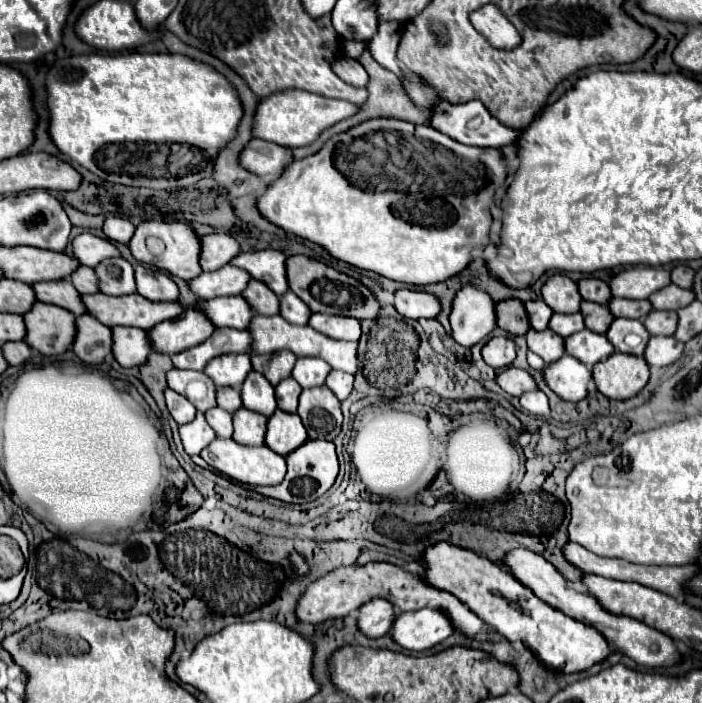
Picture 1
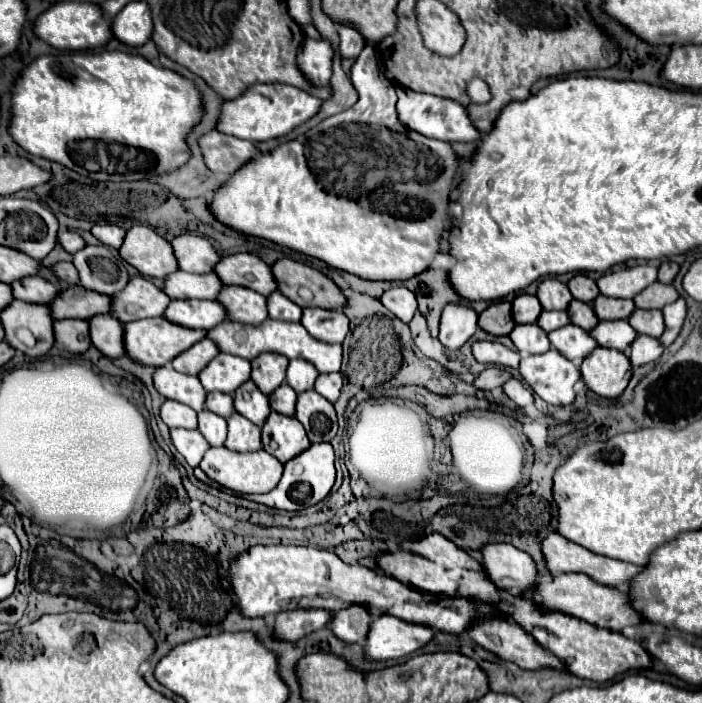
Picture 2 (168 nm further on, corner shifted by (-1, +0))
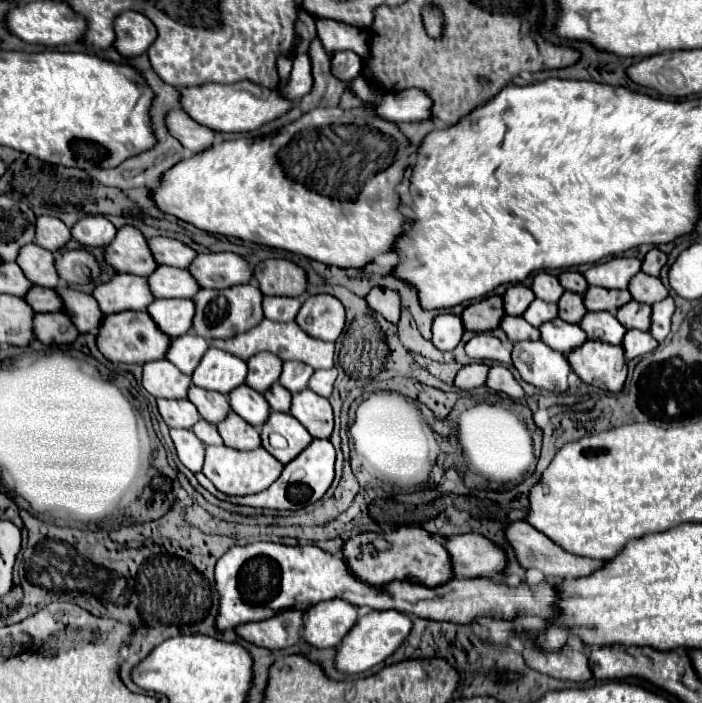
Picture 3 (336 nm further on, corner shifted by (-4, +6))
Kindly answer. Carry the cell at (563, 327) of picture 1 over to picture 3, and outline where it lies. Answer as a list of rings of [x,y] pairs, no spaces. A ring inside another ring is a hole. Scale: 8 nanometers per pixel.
[[[534,300],[530,304],[530,308],[524,312],[524,320],[530,322],[532,326],[540,326],[542,322],[548,322],[548,320],[554,320],[558,316],[558,308],[556,304],[550,304],[550,302],[544,302],[544,300]]]

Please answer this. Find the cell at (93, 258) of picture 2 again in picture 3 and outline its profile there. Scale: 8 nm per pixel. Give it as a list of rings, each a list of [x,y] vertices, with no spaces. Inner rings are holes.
[[[86,250],[62,252],[56,256],[54,266],[58,266],[58,276],[66,284],[88,284],[100,276],[100,264]]]

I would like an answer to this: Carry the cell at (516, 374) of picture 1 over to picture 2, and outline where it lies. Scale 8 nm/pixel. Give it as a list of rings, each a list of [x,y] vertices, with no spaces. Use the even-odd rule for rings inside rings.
[[[487,368],[479,374],[479,378],[473,382],[477,388],[481,390],[495,390],[495,388],[501,388],[503,382],[511,378],[511,374],[503,368]]]

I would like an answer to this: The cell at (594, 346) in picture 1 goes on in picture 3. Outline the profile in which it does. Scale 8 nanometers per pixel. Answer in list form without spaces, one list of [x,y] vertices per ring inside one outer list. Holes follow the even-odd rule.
[[[560,318],[540,324],[538,330],[540,330],[540,340],[544,344],[548,344],[550,348],[556,348],[562,354],[566,354],[566,352],[570,352],[570,348],[578,348],[578,346],[582,346],[582,342],[586,342],[586,332],[578,324],[568,324]]]

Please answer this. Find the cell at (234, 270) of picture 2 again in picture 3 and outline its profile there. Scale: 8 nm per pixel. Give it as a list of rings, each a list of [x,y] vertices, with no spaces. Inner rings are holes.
[[[232,252],[198,254],[188,270],[200,288],[230,288],[252,280],[252,268]]]

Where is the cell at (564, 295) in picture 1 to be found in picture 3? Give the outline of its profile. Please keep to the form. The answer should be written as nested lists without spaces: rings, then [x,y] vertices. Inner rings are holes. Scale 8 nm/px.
[[[540,272],[540,274],[534,276],[532,290],[534,290],[536,298],[546,300],[546,302],[558,302],[562,292],[564,292],[564,288],[560,286],[558,278],[552,276],[552,274],[546,274],[546,272]]]

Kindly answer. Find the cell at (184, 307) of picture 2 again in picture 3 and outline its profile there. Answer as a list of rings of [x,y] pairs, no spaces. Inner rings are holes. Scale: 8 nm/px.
[[[154,300],[150,308],[150,318],[158,322],[162,332],[170,338],[178,338],[192,328],[194,302],[192,300]]]

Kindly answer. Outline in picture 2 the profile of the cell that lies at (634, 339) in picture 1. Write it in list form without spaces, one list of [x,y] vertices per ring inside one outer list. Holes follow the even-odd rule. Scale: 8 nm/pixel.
[[[599,322],[593,330],[591,336],[599,342],[603,348],[615,348],[619,352],[629,354],[631,342],[637,338],[637,332],[631,328],[629,322]]]

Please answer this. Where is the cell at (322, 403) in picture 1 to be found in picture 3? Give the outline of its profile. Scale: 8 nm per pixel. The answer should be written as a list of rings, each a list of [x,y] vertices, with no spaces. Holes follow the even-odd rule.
[[[302,390],[292,396],[290,414],[312,434],[312,438],[330,438],[334,428],[332,406],[326,398],[312,390]]]

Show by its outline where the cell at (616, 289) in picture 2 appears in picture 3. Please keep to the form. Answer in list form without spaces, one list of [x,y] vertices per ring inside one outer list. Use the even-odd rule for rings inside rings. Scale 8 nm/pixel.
[[[618,256],[608,262],[596,264],[584,272],[586,282],[590,286],[602,286],[602,288],[616,288],[622,290],[628,286],[630,278],[640,272],[642,262],[638,258],[626,258]]]

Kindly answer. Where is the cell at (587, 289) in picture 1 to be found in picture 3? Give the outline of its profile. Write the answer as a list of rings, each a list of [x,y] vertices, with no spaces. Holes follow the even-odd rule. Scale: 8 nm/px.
[[[570,270],[560,272],[560,274],[558,274],[558,280],[560,280],[560,284],[564,286],[564,290],[576,292],[576,294],[584,294],[586,288],[588,288],[584,276],[578,274],[578,272],[570,272]]]

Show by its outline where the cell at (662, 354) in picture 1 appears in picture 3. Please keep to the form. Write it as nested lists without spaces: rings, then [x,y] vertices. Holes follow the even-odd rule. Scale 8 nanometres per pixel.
[[[628,330],[622,340],[624,356],[628,360],[632,360],[636,356],[644,356],[644,354],[652,352],[656,346],[658,346],[658,342],[650,336],[650,332],[642,332],[642,330]]]

